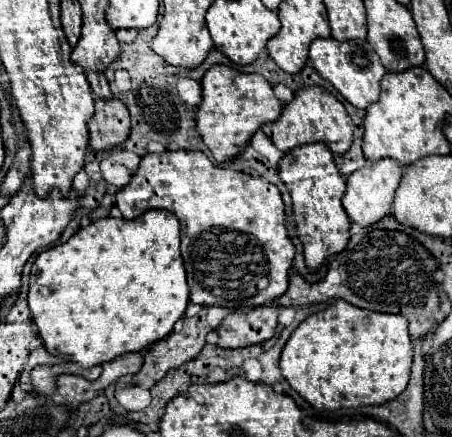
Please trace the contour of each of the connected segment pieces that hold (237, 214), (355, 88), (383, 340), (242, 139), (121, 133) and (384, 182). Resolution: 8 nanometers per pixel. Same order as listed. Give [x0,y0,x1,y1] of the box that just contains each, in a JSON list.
[[116,151,294,310],[310,38,386,110],[280,300,412,410],[196,66,282,164],[88,98,130,152],[342,160,402,228]]

